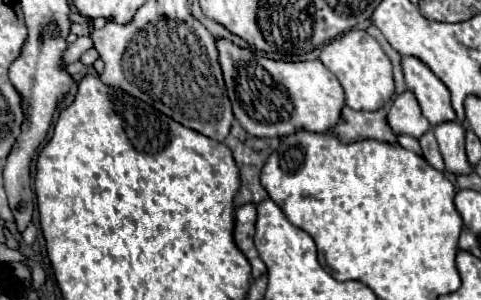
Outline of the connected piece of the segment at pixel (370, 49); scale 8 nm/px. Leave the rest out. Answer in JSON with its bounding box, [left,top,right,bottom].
[319,30,395,112]

